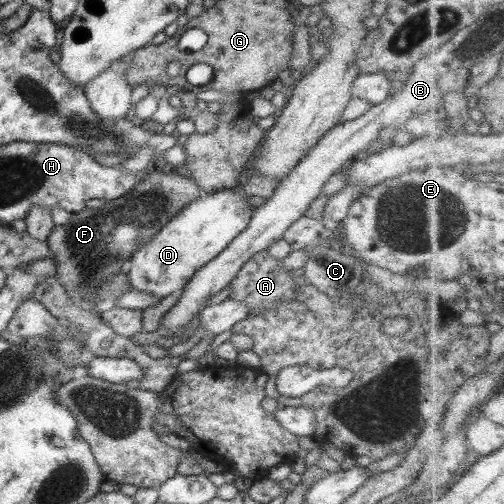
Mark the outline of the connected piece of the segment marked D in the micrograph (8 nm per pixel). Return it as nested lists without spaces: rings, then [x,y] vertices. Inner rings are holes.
[[[227,189],[202,193],[197,199],[187,203],[159,232],[143,242],[137,242],[126,272],[129,289],[161,299],[183,289],[195,270],[209,259],[215,258],[247,227],[254,210],[250,207],[245,194]]]

